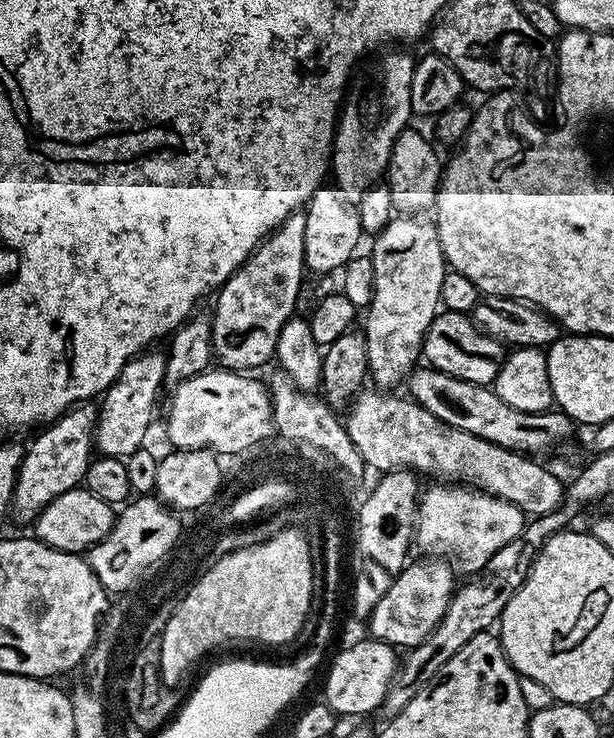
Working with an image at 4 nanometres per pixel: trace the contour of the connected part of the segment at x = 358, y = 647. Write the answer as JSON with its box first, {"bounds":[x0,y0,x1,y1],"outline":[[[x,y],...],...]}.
{"bounds":[323,639,397,718],"outline":[[[363,639],[349,648],[342,649],[333,658],[332,665],[328,668],[328,677],[324,680],[323,703],[329,704],[340,718],[364,716],[367,712],[375,713],[386,698],[388,687],[396,673],[397,649],[381,640]]]}

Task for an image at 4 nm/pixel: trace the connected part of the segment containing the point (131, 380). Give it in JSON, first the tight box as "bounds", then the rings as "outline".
{"bounds":[94,350,166,458],"outline":[[[145,350],[133,356],[118,374],[118,378],[103,393],[96,413],[94,448],[102,456],[127,458],[145,447],[148,431],[152,428],[152,415],[156,412],[156,399],[164,384],[166,355],[163,351]]]}

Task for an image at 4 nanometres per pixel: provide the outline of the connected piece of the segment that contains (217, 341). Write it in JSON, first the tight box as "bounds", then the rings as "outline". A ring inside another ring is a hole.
{"bounds":[210,210,306,374],"outline":[[[297,210],[291,212],[288,217],[282,223],[279,224],[273,232],[268,233],[264,237],[264,241],[254,249],[250,254],[250,258],[246,258],[243,264],[236,269],[236,273],[223,284],[215,293],[214,299],[216,299],[216,309],[210,312],[212,318],[212,354],[218,361],[219,367],[224,370],[231,370],[241,374],[247,373],[249,370],[256,370],[252,368],[260,368],[264,363],[271,361],[276,355],[276,343],[278,342],[279,334],[282,333],[282,328],[294,316],[296,311],[295,300],[298,298],[299,288],[302,286],[302,282],[306,277],[306,269],[304,266],[304,235],[306,234],[306,218],[304,212]]]}

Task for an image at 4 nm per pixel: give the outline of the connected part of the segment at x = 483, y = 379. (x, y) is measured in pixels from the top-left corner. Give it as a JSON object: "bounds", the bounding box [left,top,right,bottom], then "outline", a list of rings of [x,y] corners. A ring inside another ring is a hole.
{"bounds":[422,310,506,385],"outline":[[[444,310],[433,318],[426,330],[422,356],[439,372],[462,378],[466,382],[491,385],[504,364],[506,348],[503,343],[477,327],[471,315]]]}

